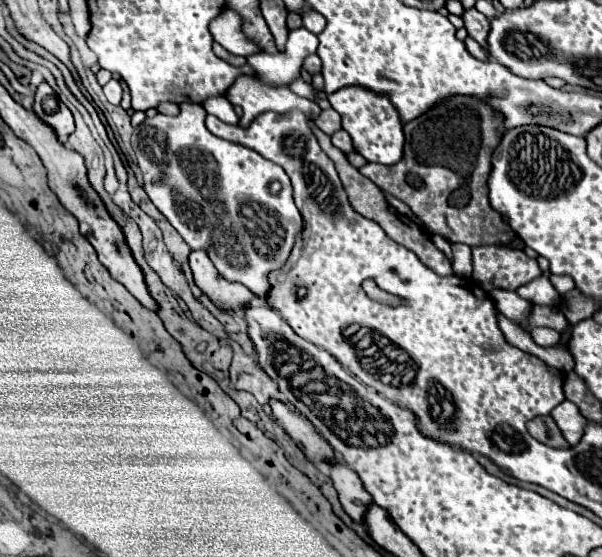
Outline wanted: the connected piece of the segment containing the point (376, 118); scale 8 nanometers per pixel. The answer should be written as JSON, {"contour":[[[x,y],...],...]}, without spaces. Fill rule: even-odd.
{"contour":[[[349,85],[331,93],[327,99],[333,105],[333,109],[343,117],[343,129],[351,135],[353,147],[367,161],[381,165],[395,165],[403,159],[403,143],[405,143],[403,123],[399,119],[397,109],[387,99],[387,95],[371,93],[371,89],[363,89],[359,85]]]}

